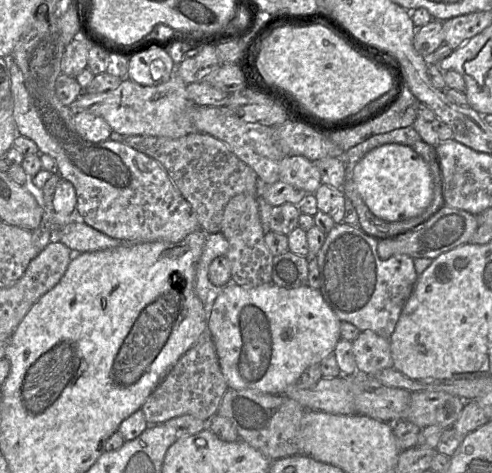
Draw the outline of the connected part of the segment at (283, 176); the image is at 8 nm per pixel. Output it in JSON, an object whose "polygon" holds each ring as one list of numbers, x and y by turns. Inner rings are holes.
{"polygon":[[285,156,279,164,279,181,314,194,321,183,316,165,304,156]]}

